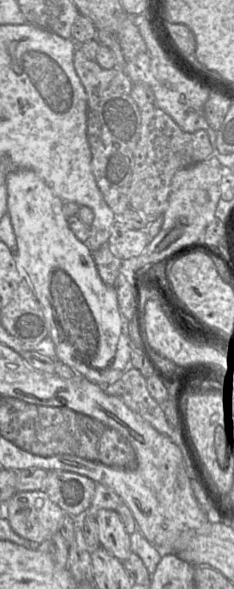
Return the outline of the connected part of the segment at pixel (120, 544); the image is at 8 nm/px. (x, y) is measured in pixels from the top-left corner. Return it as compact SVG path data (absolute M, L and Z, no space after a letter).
M101 509L96 512L100 546L121 562L129 558L130 534L126 531L120 515L115 510Z

